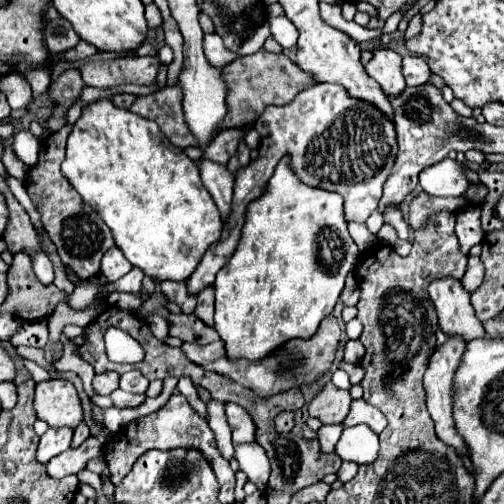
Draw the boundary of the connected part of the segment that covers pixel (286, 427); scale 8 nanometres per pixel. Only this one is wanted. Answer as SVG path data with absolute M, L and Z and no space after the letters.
M281 412L281 414L277 414L275 428L279 432L289 432L293 428L293 412Z

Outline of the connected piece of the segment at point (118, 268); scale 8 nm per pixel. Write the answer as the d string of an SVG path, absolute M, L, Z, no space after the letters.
M113 246L103 254L101 260L101 274L109 280L109 282L117 282L121 276L125 276L133 266L129 264L129 260L123 256L123 252Z

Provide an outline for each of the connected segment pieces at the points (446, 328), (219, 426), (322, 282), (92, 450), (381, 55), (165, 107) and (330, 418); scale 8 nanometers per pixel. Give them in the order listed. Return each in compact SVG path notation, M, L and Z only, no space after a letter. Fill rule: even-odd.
M443 276L429 284L429 296L437 308L439 326L447 336L465 336L465 340L483 338L485 330L481 320L477 320L475 310L469 302L469 292L465 292L461 280Z
M209 400L205 402L207 404L207 420L209 420L209 426L211 430L215 432L217 436L217 446L221 448L221 454L231 460L235 448L233 448L232 431L227 422L227 416L225 416L225 404L223 402L217 402L217 400Z
M283 156L275 166L265 192L247 206L245 224L241 228L239 244L227 264L217 272L215 280L215 330L225 342L229 358L257 360L265 352L273 352L277 344L291 338L309 338L317 332L319 322L329 316L343 290L345 276L351 272L359 258L359 248L347 232L347 220L343 212L343 198L335 192L305 186L299 176L291 170L291 158ZM321 228L333 228L343 238L345 258L339 272L329 274L319 264L317 254L317 232Z
M89 436L79 448L67 448L59 456L53 456L47 462L47 472L53 478L65 478L69 474L77 474L79 470L85 468L85 464L91 458L99 456L99 450L101 450L101 444L93 436Z
M377 48L373 58L365 64L367 74L379 82L387 96L395 96L405 90L405 80L401 74L401 56L389 48Z
M165 86L159 92L147 94L147 96L137 96L131 112L151 118L159 124L161 132L171 140L171 144L179 148L195 146L195 140L183 120L183 110L181 110L181 88L169 88Z
M327 382L325 388L311 400L309 414L319 418L323 424L339 424L347 416L349 404L349 390L341 390L333 386L333 382Z

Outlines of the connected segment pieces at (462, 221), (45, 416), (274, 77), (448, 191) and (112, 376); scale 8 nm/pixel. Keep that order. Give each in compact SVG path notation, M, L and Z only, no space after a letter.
M469 206L457 214L457 226L455 234L459 236L459 244L465 254L469 254L469 248L479 244L483 240L483 228L481 228L481 212L475 206Z
M63 378L43 380L35 386L35 410L49 426L75 428L83 420L81 398L73 382Z
M259 50L249 56L241 56L241 58L233 60L231 64L227 64L225 66L225 80L229 84L229 96L227 96L229 112L227 112L225 120L221 122L221 128L253 124L261 116L265 106L269 106L269 104L283 106L283 104L291 102L309 84L313 84L313 76L309 72L303 72L283 52L271 54L265 50Z
M445 158L419 174L419 186L431 196L461 196L467 184L469 180L451 158Z
M103 372L93 378L93 390L99 396L107 396L119 386L119 374L117 372Z

